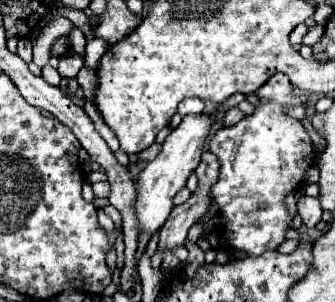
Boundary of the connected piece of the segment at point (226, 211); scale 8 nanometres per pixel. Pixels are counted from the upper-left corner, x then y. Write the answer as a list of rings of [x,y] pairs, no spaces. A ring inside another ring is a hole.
[[[274,74],[260,90],[262,104],[252,116],[246,116],[236,126],[222,128],[210,138],[210,152],[220,158],[220,178],[212,186],[210,198],[218,202],[226,224],[222,234],[228,248],[260,256],[266,250],[276,250],[286,238],[290,224],[284,198],[304,184],[304,172],[314,164],[314,144],[304,126],[286,116],[282,106],[302,106],[304,96],[294,94],[286,74]]]

